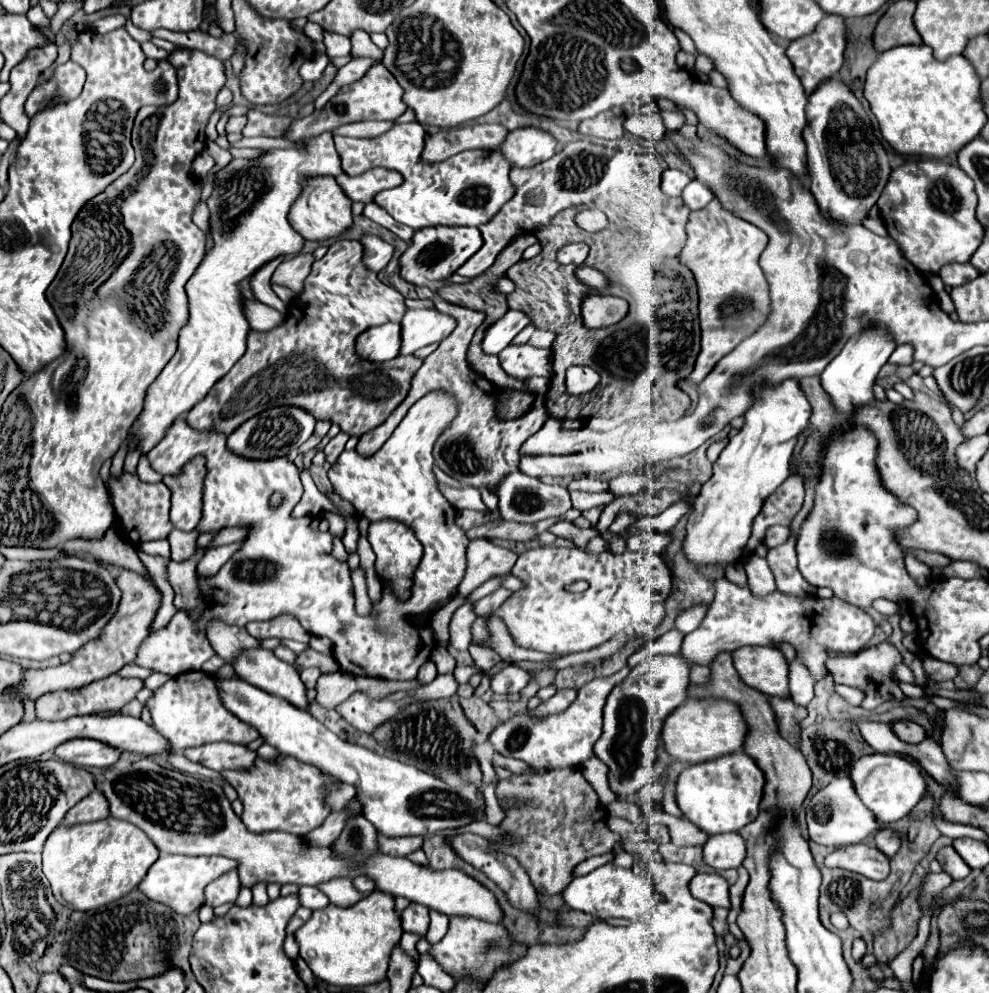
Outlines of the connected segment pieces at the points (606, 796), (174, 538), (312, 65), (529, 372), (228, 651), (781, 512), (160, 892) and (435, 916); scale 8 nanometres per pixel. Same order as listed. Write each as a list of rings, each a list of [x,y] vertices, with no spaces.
[[[593,756],[591,760],[585,760],[583,764],[581,764],[581,774],[585,776],[585,780],[595,788],[595,792],[599,794],[599,800],[601,800],[601,804],[611,804],[611,802],[615,802],[615,794],[611,792],[611,788],[609,788],[609,784],[607,784],[607,766],[597,758],[597,756]]]
[[[173,529],[167,539],[170,543],[171,559],[175,562],[183,562],[195,553],[195,540],[199,532],[184,532]]]
[[[317,54],[317,56],[313,56],[313,58],[307,60],[305,64],[301,64],[301,70],[299,70],[301,78],[303,78],[303,80],[309,80],[309,82],[319,80],[319,78],[323,76],[323,70],[325,70],[327,62],[329,62],[329,60],[327,60],[325,54]]]
[[[509,344],[505,350],[499,352],[501,368],[519,380],[531,376],[545,376],[551,378],[551,352],[539,350],[527,344]]]
[[[209,620],[207,622],[207,640],[219,650],[221,658],[231,662],[243,648],[255,648],[257,640],[247,634],[245,628],[225,624],[221,620]]]
[[[789,476],[763,504],[761,512],[755,518],[753,524],[753,534],[749,538],[747,544],[747,554],[751,554],[755,550],[757,544],[763,542],[763,536],[767,532],[769,526],[781,524],[781,526],[791,526],[793,518],[797,516],[797,512],[803,506],[803,482],[799,476]]]
[[[165,854],[149,868],[147,876],[143,878],[139,886],[145,892],[145,896],[151,896],[151,900],[161,900],[169,904],[175,912],[189,914],[205,904],[205,896],[203,896],[205,886],[233,868],[237,868],[237,864],[221,856],[169,856]]]
[[[431,910],[431,926],[429,926],[429,932],[427,932],[425,938],[429,942],[437,942],[447,934],[447,928],[449,928],[449,918],[441,912]]]

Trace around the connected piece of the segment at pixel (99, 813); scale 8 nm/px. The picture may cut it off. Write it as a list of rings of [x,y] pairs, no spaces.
[[[101,790],[91,792],[89,796],[85,796],[81,802],[77,802],[65,816],[63,824],[65,826],[73,826],[79,822],[95,822],[95,820],[103,820],[109,816],[109,802],[103,796]]]

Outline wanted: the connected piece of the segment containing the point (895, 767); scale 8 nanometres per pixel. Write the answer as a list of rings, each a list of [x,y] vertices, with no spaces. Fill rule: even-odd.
[[[869,754],[857,760],[857,764],[851,770],[851,780],[857,788],[857,794],[861,796],[861,802],[873,810],[877,820],[885,822],[897,822],[905,818],[917,802],[927,792],[927,782],[921,774],[921,768],[913,764],[911,760],[897,756],[897,754]]]

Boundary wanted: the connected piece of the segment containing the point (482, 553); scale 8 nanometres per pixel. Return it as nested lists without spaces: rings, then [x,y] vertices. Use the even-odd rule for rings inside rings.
[[[471,540],[467,548],[467,574],[459,584],[457,596],[469,596],[489,578],[507,574],[517,562],[517,554],[509,548],[497,546],[491,540]]]

